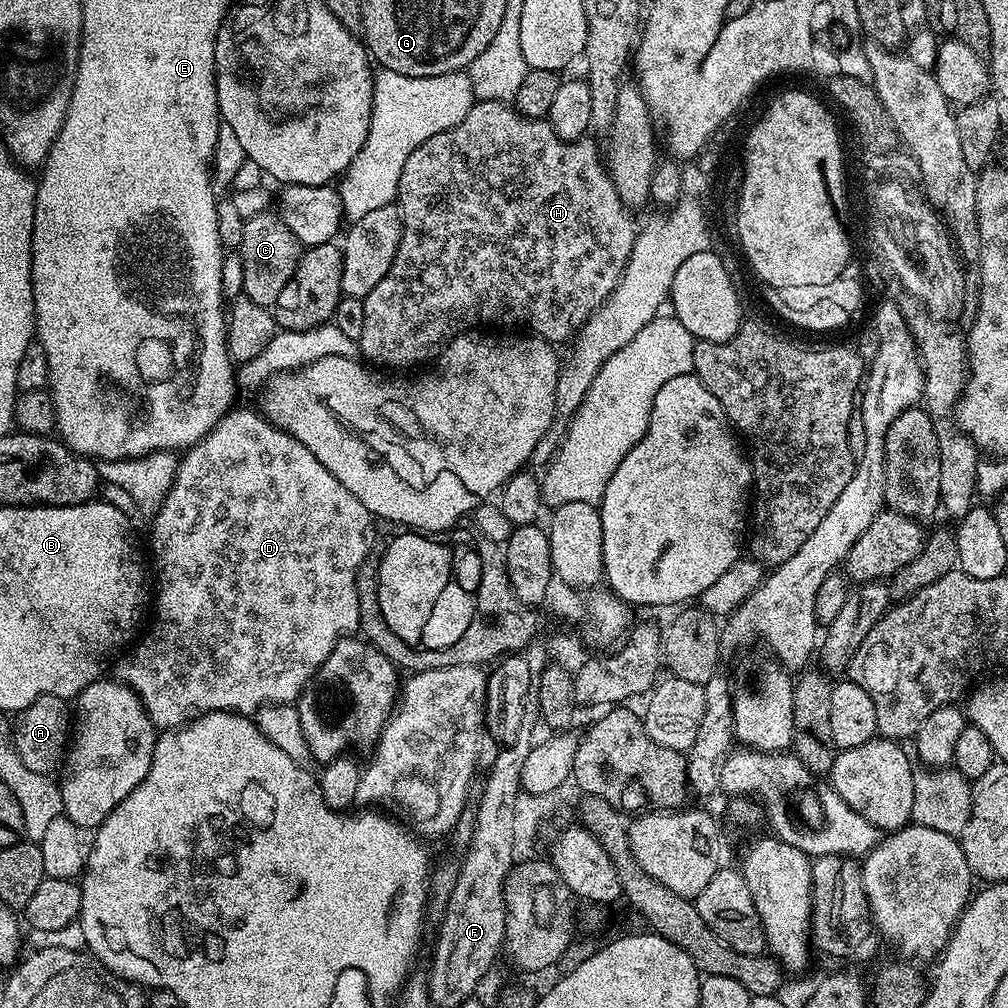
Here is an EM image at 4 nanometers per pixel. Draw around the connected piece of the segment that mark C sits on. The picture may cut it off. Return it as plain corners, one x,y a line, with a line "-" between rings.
267,210
245,219
242,242
238,249
242,268
245,271
243,295
248,296
250,302
258,302
258,306
272,308
282,286
290,282
300,261
301,251
300,241
290,232
290,228
280,220
275,211

